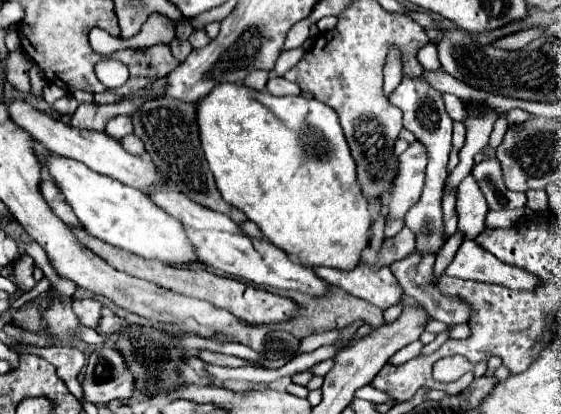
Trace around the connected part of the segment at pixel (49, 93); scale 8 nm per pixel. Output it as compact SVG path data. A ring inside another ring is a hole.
M48 84L43 89L43 98L48 104L54 104L57 99L68 95L71 95L69 91L63 91L61 87L55 84Z

